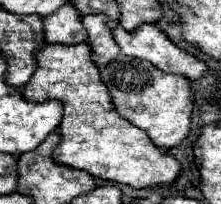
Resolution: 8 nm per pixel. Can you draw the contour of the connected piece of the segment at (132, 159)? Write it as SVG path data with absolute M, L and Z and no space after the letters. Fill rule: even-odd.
M45 44L35 54L37 70L21 94L29 102L59 100L63 104L63 118L59 124L61 142L53 150L57 164L79 168L113 184L127 184L131 188L149 188L159 184L171 184L181 166L165 150L151 144L147 132L139 130L131 122L123 120L111 102L107 86L99 78L97 66L91 62L89 44L57 46Z

